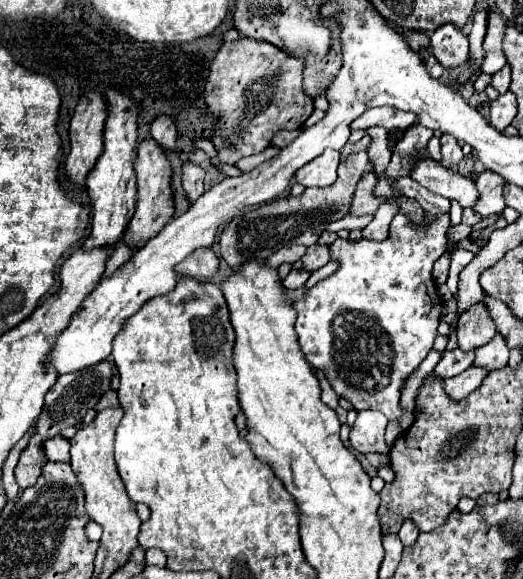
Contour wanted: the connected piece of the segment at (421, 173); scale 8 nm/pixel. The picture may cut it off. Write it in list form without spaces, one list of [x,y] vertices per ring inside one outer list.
[[[414,157],[414,169],[410,169],[410,177],[436,195],[456,199],[462,207],[472,207],[478,199],[472,179],[462,177],[452,169],[444,169],[430,157]]]

